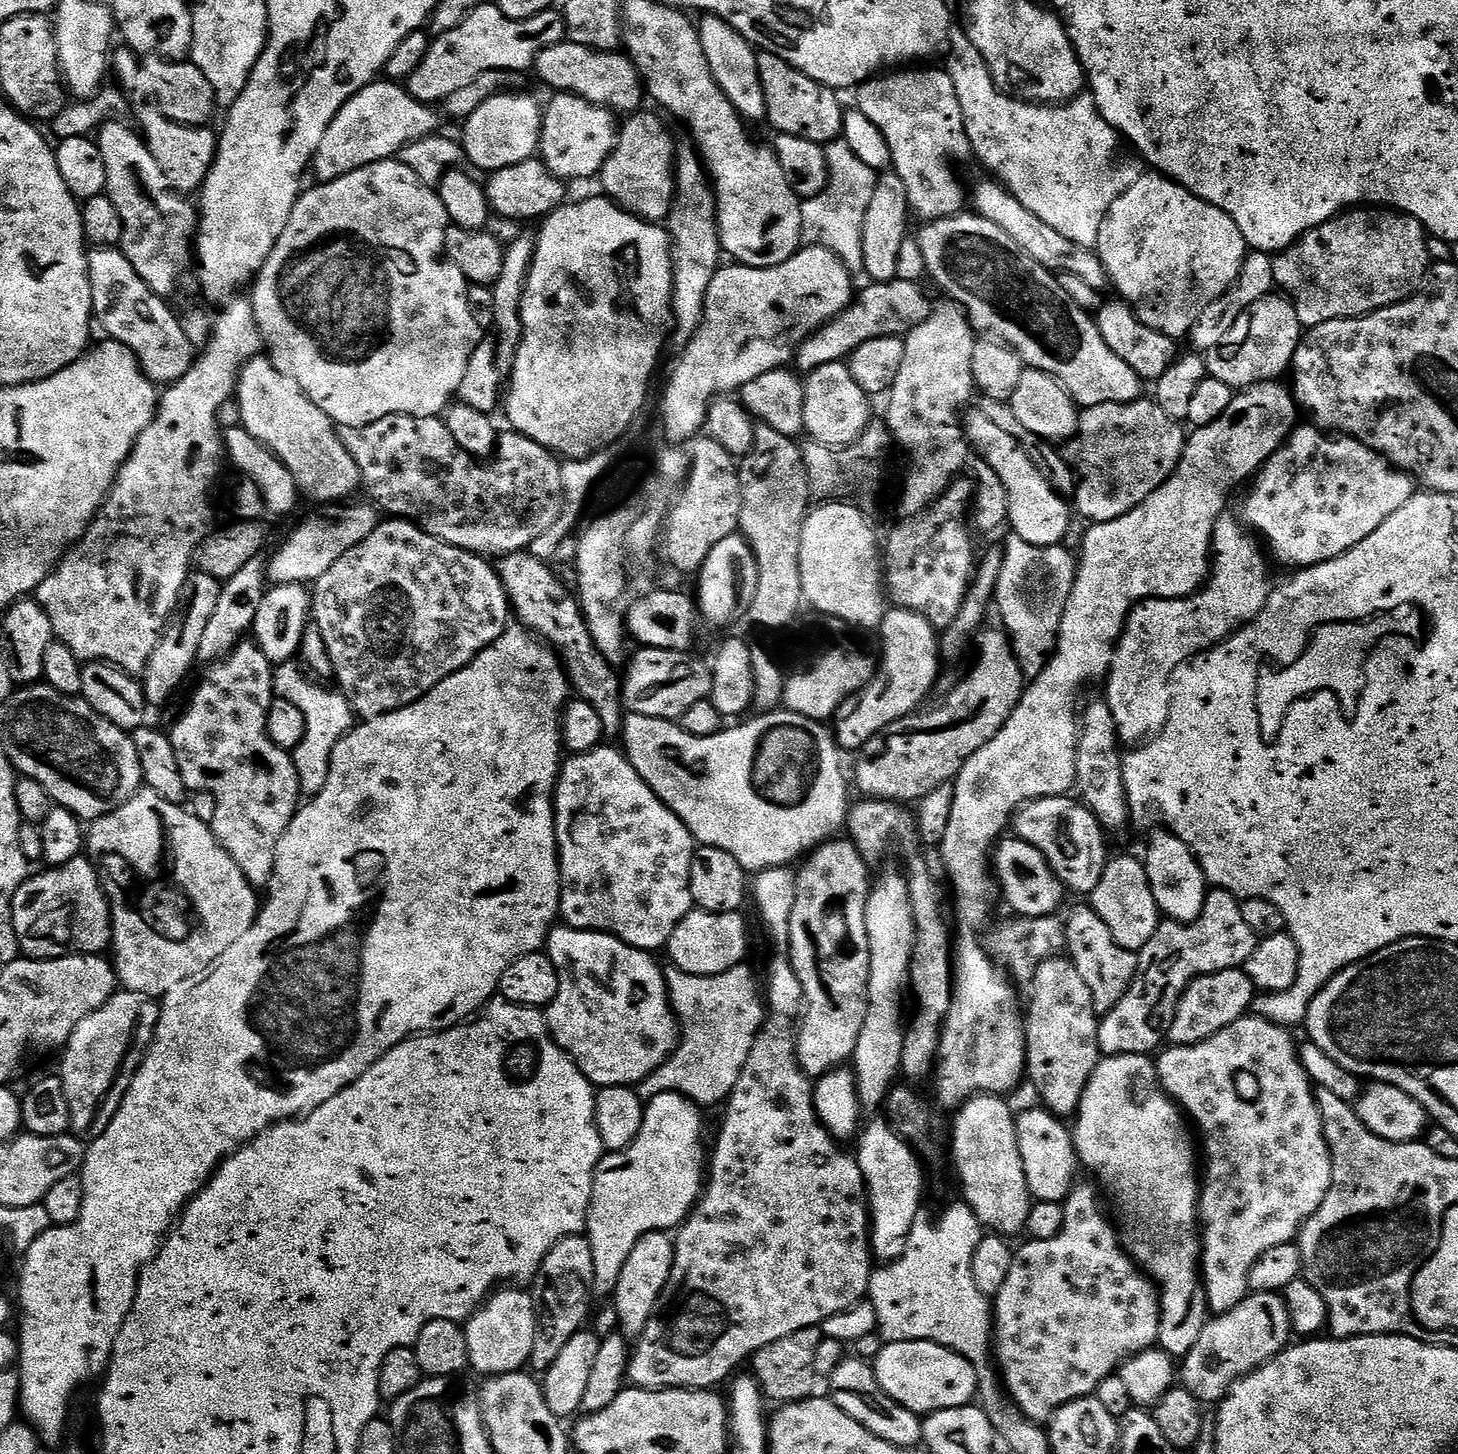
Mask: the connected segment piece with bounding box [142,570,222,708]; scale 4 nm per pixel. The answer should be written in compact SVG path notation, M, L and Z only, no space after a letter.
M196 570L189 575L180 591L180 601L176 603L176 611L172 613L161 636L154 654L150 654L150 662L142 673L144 699L149 705L160 708L180 688L180 683L188 676L192 663L197 663L202 634L206 634L206 625L210 623L210 614L214 614L214 606L220 597L221 581L208 573Z

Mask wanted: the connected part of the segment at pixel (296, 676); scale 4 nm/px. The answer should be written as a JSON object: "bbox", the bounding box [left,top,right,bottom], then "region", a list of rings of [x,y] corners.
{"bbox":[274,663,354,798],"region":[[[295,663],[281,664],[274,672],[274,692],[279,699],[294,702],[298,710],[302,710],[302,718],[306,718],[306,732],[302,742],[291,749],[290,755],[296,773],[300,779],[300,790],[305,797],[311,798],[326,786],[326,778],[330,778],[330,762],[334,754],[334,746],[354,727],[354,713],[343,692],[323,688],[320,684],[311,684],[296,669]]]}

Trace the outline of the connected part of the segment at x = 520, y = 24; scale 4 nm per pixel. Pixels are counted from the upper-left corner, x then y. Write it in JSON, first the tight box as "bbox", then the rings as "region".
{"bbox":[406,2,565,106],"region":[[[486,2],[472,9],[472,13],[457,28],[439,33],[429,43],[422,66],[408,76],[406,87],[419,104],[436,106],[454,94],[454,90],[470,86],[478,74],[506,71],[523,73],[524,68],[531,69],[542,49],[565,43],[565,40],[563,11],[549,10],[534,18],[511,20],[502,14],[495,3]]]}

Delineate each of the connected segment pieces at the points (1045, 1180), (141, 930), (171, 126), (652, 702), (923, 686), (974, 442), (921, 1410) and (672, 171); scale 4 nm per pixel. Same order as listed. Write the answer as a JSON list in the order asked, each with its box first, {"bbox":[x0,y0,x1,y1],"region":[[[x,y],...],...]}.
[{"bbox":[1015,1107,1077,1204],"region":[[[1035,1107],[1015,1117],[1018,1154],[1022,1156],[1022,1170],[1025,1171],[1026,1186],[1033,1201],[1059,1204],[1068,1199],[1077,1179],[1076,1141],[1069,1125],[1067,1128],[1061,1117],[1053,1116],[1043,1107]]]},{"bbox":[86,786,262,998],"region":[[[147,786],[141,787],[135,796],[115,808],[110,814],[91,821],[86,832],[86,855],[96,867],[100,884],[108,899],[111,912],[110,960],[116,969],[117,981],[127,991],[136,992],[139,996],[163,998],[167,992],[174,990],[174,986],[178,986],[178,982],[195,980],[205,975],[213,962],[222,958],[222,954],[226,954],[226,950],[230,950],[230,946],[234,946],[234,942],[238,942],[238,938],[242,938],[242,934],[250,930],[250,926],[256,920],[257,912],[262,907],[261,901],[259,899],[256,901],[257,889],[246,878],[246,874],[242,874],[238,862],[230,858],[228,851],[220,844],[220,839],[212,833],[211,827],[198,822],[198,818],[188,813],[187,807],[166,802],[166,798],[162,798],[154,789]]]},{"bbox":[136,102,217,194],"region":[[[152,102],[138,105],[136,116],[140,119],[138,128],[143,135],[144,143],[166,174],[169,185],[181,194],[192,194],[192,191],[195,193],[208,177],[212,162],[216,159],[217,133],[212,133],[213,129],[208,126],[189,128],[187,124],[175,124]]]},{"bbox":[622,647,712,721],"region":[[[641,647],[640,652],[631,653],[622,672],[622,691],[625,709],[631,714],[642,714],[646,718],[662,718],[679,721],[690,706],[709,699],[712,694],[712,670],[691,651],[675,652],[661,648]]]},{"bbox":[832,609,942,752],"region":[[[889,609],[879,626],[878,635],[882,638],[882,658],[880,664],[878,660],[872,680],[840,704],[832,722],[837,747],[844,752],[858,752],[870,738],[908,715],[929,694],[942,665],[937,629],[912,610]]]},{"bbox":[966,411,1068,548],"region":[[[973,411],[972,425],[966,428],[966,439],[976,452],[992,467],[994,475],[1000,479],[1004,492],[1008,495],[1006,520],[1011,531],[1018,538],[1030,542],[1036,548],[1049,548],[1055,544],[1064,544],[1064,535],[1068,532],[1068,508],[1065,497],[1055,491],[1045,475],[1032,461],[1032,456],[1019,444],[1017,437],[1006,433],[992,422],[982,411]]]},{"bbox":[874,1340,976,1414],"region":[[[894,1340],[883,1346],[885,1348],[874,1359],[874,1367],[880,1391],[891,1403],[901,1404],[917,1414],[945,1412],[973,1403],[976,1395],[974,1367],[957,1352],[925,1340]]]},{"bbox":[598,110,678,222],"region":[[[641,110],[629,115],[628,120],[623,121],[618,132],[616,149],[610,154],[610,158],[605,162],[604,168],[600,171],[598,183],[601,184],[603,195],[607,199],[617,203],[632,215],[640,217],[649,222],[664,222],[668,219],[669,212],[672,211],[672,202],[676,198],[676,154],[678,144],[672,141],[672,136],[668,133],[668,128],[652,112]]]}]

